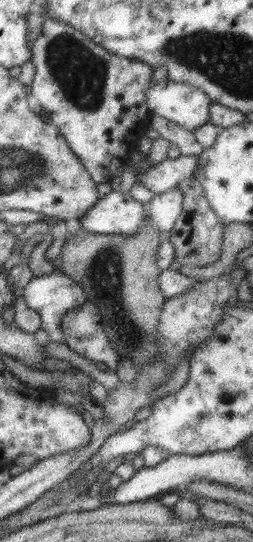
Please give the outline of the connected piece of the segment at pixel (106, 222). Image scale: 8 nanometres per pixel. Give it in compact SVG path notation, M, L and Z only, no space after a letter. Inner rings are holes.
M110 191L107 195L91 207L91 209L80 219L82 230L92 234L111 235L111 234L134 234L145 223L146 206L138 201L134 201L129 193L120 191Z

